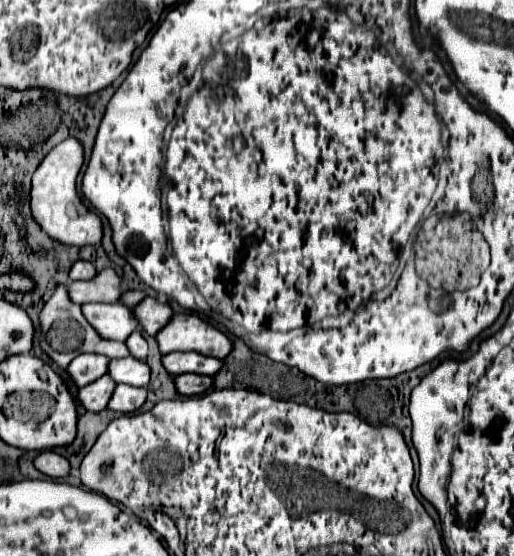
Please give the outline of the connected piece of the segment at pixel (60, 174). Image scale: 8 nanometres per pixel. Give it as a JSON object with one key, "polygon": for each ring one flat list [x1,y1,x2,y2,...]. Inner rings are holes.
{"polygon":[[63,140,57,144,45,160,39,164,39,168,33,174,31,180,31,214,33,220,39,224,39,228,59,244,67,246,95,246,101,242,101,218,95,212,89,212,87,206,81,202,75,180,83,166,83,146,75,140]]}

